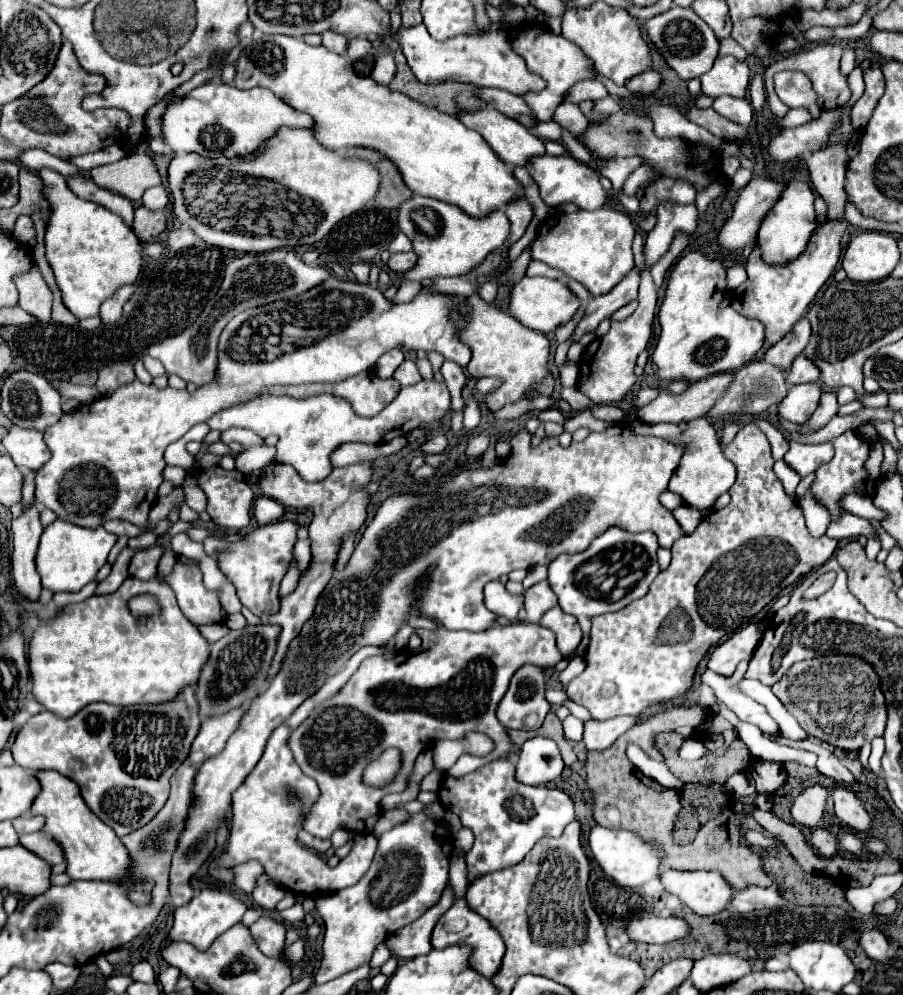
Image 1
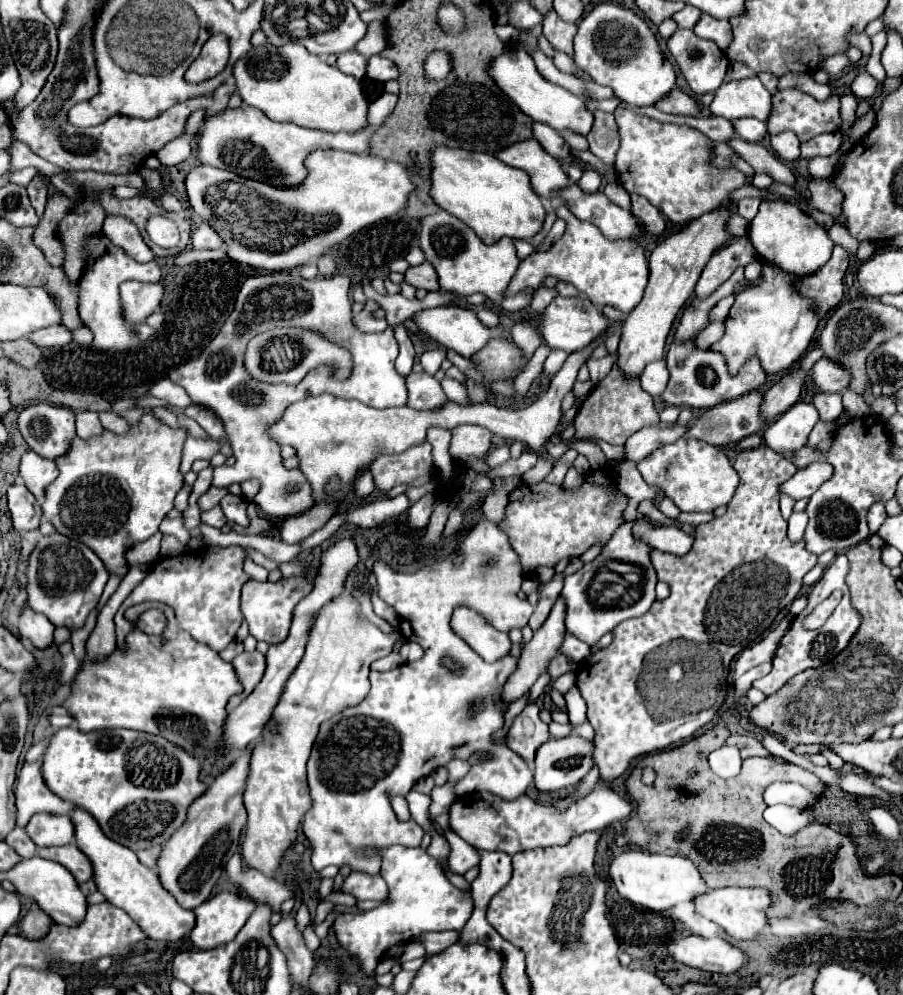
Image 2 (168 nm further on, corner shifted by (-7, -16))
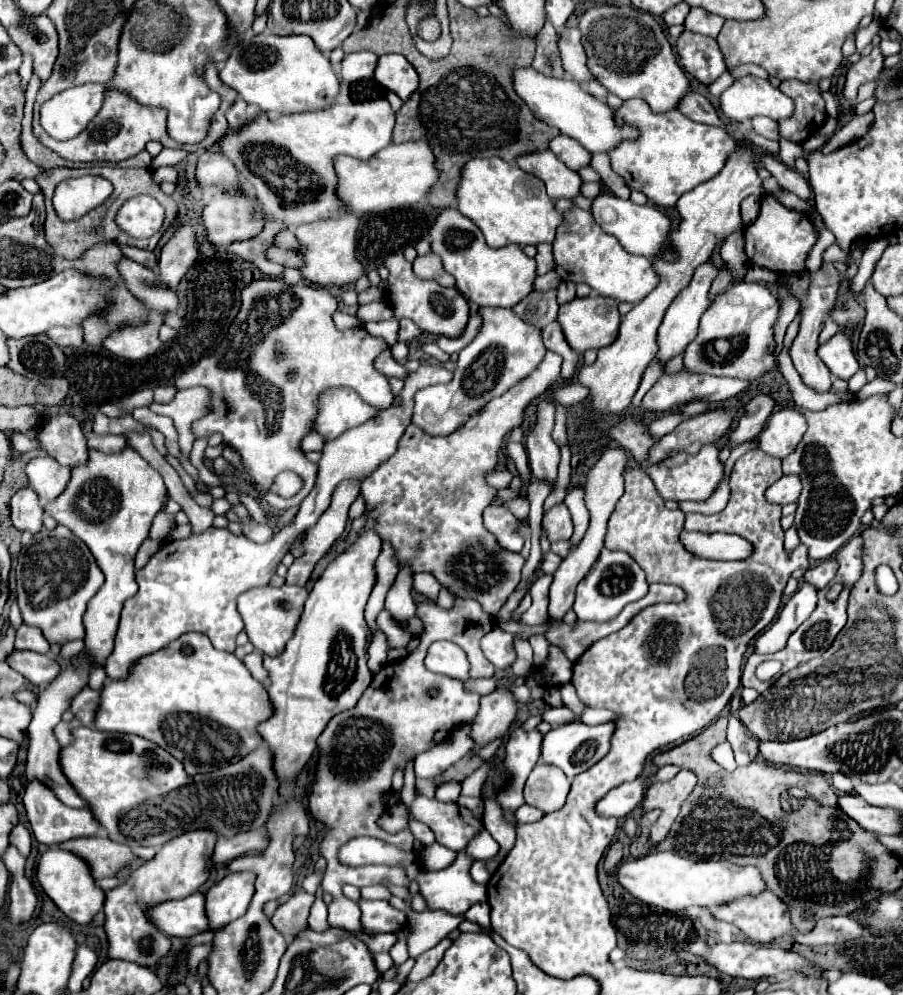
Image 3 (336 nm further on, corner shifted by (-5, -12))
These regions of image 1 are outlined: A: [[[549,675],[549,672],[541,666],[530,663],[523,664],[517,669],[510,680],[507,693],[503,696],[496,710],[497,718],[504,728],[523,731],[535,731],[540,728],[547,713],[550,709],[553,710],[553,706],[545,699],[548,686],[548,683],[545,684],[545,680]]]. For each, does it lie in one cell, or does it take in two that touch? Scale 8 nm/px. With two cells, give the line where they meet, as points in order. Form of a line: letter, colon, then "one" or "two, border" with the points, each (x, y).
A: one

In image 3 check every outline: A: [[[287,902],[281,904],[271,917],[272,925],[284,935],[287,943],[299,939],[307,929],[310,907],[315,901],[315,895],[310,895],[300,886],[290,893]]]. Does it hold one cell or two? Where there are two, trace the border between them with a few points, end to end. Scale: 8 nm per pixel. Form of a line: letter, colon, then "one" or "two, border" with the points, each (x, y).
A: one

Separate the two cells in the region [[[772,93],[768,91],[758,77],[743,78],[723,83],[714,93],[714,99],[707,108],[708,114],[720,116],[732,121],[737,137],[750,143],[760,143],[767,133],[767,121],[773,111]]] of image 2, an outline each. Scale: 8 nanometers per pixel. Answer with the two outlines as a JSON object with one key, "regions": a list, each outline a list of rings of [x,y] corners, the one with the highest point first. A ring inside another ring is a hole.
{"regions":[[[[758,77],[734,80],[718,87],[707,112],[730,121],[752,117],[767,123],[773,111],[772,95]]],[[[752,117],[738,118],[738,120],[732,121],[732,125],[737,137],[750,143],[760,143],[767,133],[767,123]]]]}

